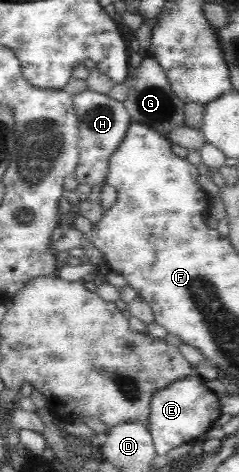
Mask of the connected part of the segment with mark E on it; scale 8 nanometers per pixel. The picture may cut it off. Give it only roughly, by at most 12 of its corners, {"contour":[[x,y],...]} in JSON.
{"contour":[[196,371],[151,399],[155,454],[202,439],[222,415]]}

